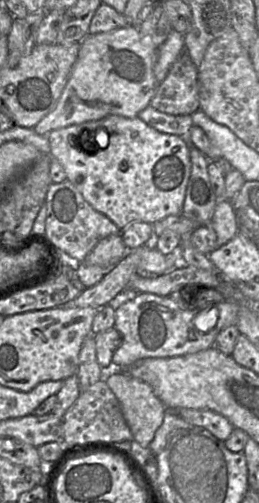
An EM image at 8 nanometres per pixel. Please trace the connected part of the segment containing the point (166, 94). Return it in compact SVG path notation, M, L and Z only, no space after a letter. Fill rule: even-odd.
M184 51L159 84L150 105L169 115L192 115L200 109L198 67Z

